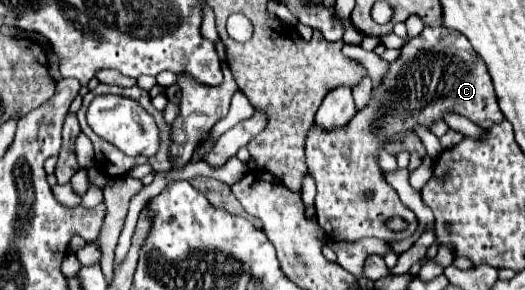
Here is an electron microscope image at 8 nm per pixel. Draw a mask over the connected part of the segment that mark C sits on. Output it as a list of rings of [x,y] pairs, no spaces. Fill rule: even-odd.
[[[445,26],[423,28],[417,38],[411,38],[401,48],[399,60],[391,64],[389,74],[373,92],[369,106],[357,112],[349,126],[327,132],[319,130],[317,126],[309,130],[305,154],[309,174],[317,184],[317,224],[329,238],[357,240],[375,236],[381,240],[403,240],[415,232],[417,216],[385,182],[375,154],[379,148],[383,148],[385,138],[403,136],[417,124],[431,126],[449,112],[467,116],[485,130],[503,120],[489,72],[483,60],[471,48],[469,40],[461,32],[447,30]],[[367,192],[373,192],[373,196],[367,198]],[[389,218],[403,218],[407,228],[399,232],[389,230],[385,226]]]

